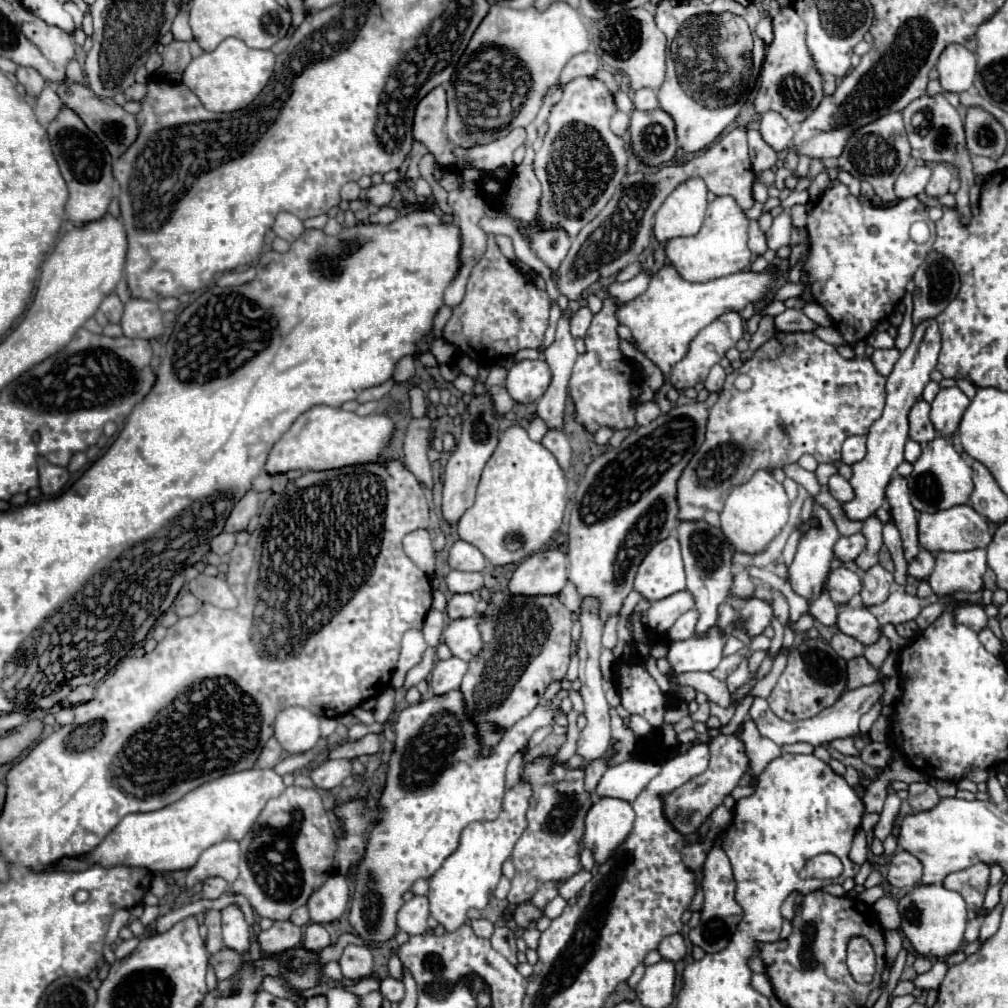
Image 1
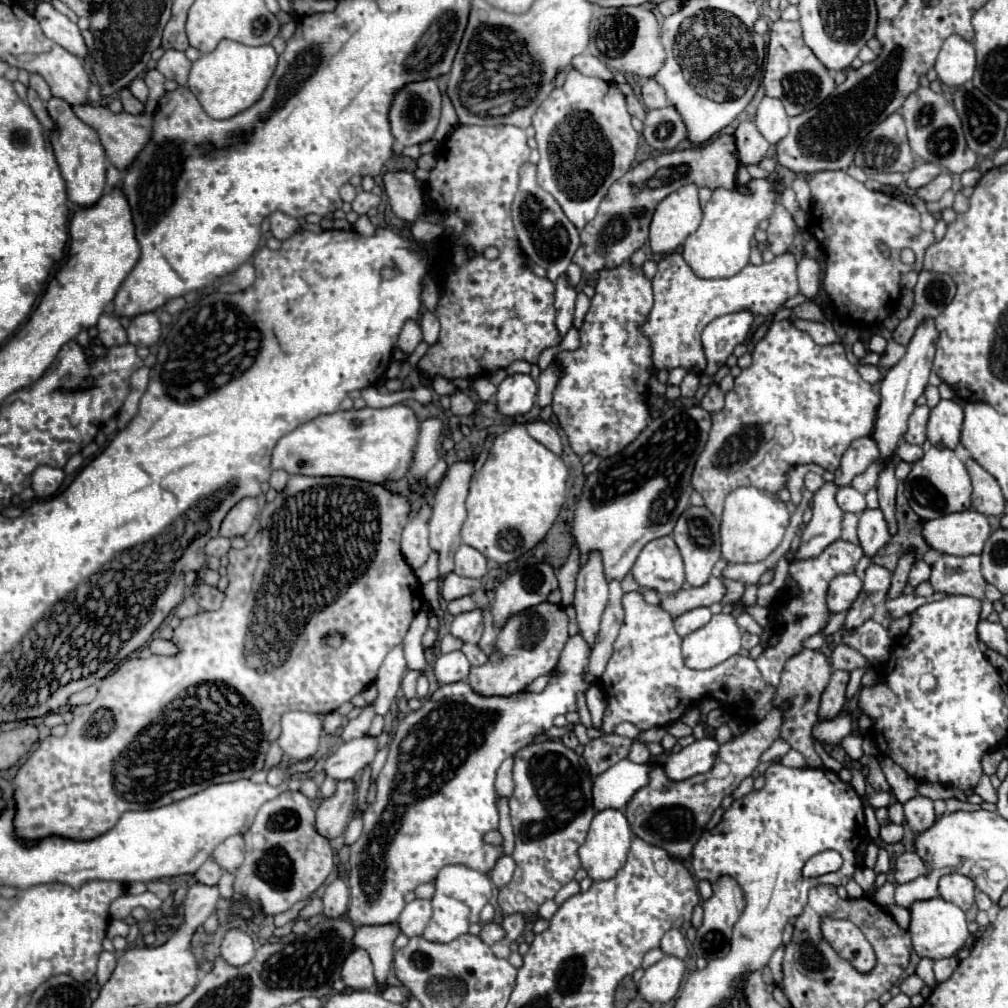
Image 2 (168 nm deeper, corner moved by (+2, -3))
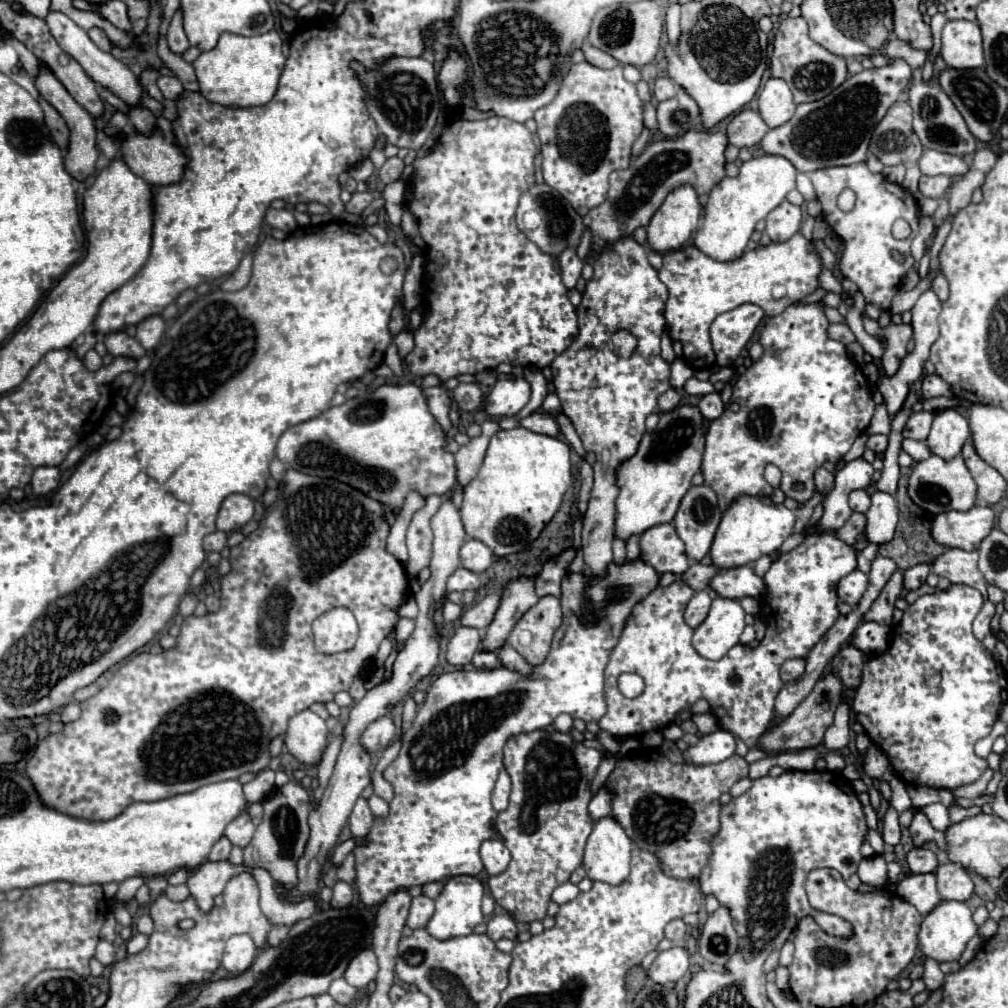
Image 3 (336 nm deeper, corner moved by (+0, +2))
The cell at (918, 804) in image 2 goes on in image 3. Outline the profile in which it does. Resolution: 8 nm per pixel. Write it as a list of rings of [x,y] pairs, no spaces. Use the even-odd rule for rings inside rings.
[[[920,808],[914,810],[914,818],[910,824],[910,836],[912,836],[914,846],[922,846],[924,842],[934,840],[934,836],[936,836],[934,826],[930,824],[930,820],[926,818],[926,814]]]

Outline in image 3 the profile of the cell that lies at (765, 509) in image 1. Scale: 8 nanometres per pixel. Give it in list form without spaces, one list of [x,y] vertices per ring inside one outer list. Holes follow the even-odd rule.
[[[742,494],[734,500],[734,504],[724,512],[722,522],[718,526],[714,544],[710,548],[712,562],[718,568],[736,568],[748,562],[756,562],[760,556],[772,554],[782,546],[782,542],[792,534],[794,528],[794,512],[784,504],[774,504],[768,496],[750,496]]]

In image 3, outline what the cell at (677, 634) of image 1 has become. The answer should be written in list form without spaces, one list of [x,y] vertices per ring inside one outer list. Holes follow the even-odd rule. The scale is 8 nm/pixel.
[[[696,592],[694,596],[692,596],[692,600],[688,602],[688,606],[686,606],[686,612],[684,612],[684,622],[690,626],[690,628],[696,628],[696,626],[700,626],[702,622],[704,622],[704,618],[708,616],[708,612],[710,612],[710,602],[712,602],[712,598],[708,596],[708,592]]]

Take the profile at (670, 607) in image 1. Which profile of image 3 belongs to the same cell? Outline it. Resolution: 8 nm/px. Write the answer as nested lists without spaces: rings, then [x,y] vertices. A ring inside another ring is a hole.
[[[740,566],[740,568],[730,568],[730,570],[720,570],[712,580],[710,588],[722,596],[722,598],[762,598],[766,592],[764,580],[754,574],[752,568]]]

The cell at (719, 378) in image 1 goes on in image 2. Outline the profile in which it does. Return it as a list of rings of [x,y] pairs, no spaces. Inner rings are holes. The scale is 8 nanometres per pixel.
[[[716,383],[710,385],[710,389],[708,389],[708,393],[704,395],[704,399],[702,399],[700,405],[702,405],[704,409],[708,409],[708,413],[716,413],[716,411],[720,411],[720,409],[724,407],[724,393],[718,389]]]

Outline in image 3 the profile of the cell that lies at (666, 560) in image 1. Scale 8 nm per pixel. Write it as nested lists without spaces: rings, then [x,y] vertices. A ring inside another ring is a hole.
[[[660,524],[640,536],[640,560],[652,566],[658,574],[684,574],[690,560],[684,554],[684,544],[672,524]]]

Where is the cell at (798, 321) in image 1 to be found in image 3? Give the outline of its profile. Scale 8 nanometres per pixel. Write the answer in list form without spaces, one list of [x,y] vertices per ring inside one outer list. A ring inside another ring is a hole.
[[[830,324],[830,326],[828,326],[828,336],[830,336],[832,340],[842,342],[842,344],[852,344],[852,342],[856,340],[854,334],[850,332],[850,328],[848,328],[846,324]]]

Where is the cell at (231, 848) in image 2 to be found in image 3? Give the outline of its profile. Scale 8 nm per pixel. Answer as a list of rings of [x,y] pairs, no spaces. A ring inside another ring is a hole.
[[[246,814],[234,818],[226,826],[226,832],[224,832],[224,836],[232,842],[232,846],[240,846],[240,848],[246,848],[252,834],[254,834],[254,824],[250,822],[250,816],[246,816]]]

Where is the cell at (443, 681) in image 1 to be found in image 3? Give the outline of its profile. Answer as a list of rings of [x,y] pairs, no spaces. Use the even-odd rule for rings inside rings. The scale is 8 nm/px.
[[[460,626],[446,648],[446,660],[452,666],[468,666],[472,664],[474,652],[480,648],[480,632],[476,628]]]

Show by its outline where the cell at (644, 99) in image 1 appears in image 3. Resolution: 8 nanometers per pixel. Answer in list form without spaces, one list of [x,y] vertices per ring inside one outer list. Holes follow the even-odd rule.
[[[656,78],[656,82],[654,82],[654,98],[658,102],[672,98],[676,90],[678,88],[676,88],[676,84],[670,78]]]

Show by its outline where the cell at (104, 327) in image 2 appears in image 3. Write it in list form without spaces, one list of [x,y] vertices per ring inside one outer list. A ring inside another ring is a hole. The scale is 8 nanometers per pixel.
[[[124,330],[120,332],[110,332],[104,336],[104,344],[108,348],[108,352],[112,356],[134,356],[134,358],[142,358],[146,354],[146,350],[138,344],[136,338],[128,336]]]

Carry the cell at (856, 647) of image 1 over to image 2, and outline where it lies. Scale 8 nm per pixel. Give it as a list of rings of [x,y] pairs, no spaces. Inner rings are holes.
[[[838,645],[834,651],[832,651],[832,657],[830,657],[830,663],[834,669],[842,669],[842,671],[854,671],[858,667],[864,667],[866,665],[866,659],[852,647],[848,645]]]

